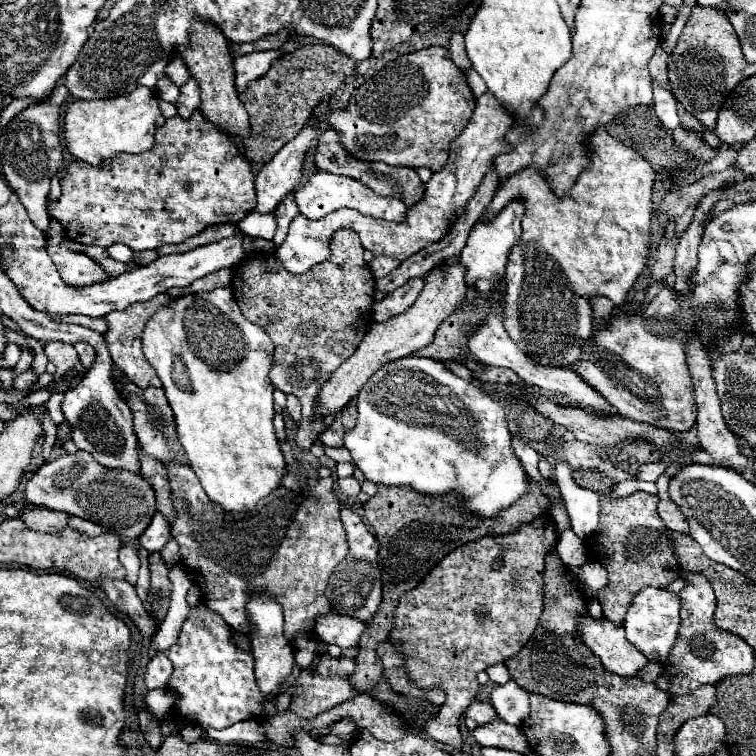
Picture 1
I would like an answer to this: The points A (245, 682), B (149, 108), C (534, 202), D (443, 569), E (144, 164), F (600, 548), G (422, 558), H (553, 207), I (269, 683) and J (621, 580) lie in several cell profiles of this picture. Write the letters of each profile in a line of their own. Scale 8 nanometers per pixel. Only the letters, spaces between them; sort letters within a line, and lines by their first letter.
A
B
C H
D
E
F J
G
I

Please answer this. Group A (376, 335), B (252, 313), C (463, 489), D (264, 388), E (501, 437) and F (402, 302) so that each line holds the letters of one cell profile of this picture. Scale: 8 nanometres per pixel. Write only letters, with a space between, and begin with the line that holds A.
A
B
C E
D
F

